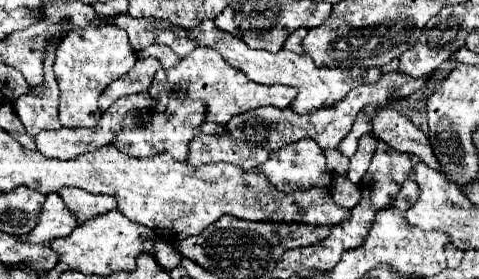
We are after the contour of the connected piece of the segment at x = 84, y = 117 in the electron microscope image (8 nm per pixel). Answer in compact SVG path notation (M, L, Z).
M113 25L87 27L87 31L73 31L67 35L57 47L57 59L53 65L61 89L61 125L69 129L95 127L101 119L101 111L97 107L99 95L107 89L109 83L123 77L135 65L135 61L137 57L127 41L127 33L123 29L115 29Z

